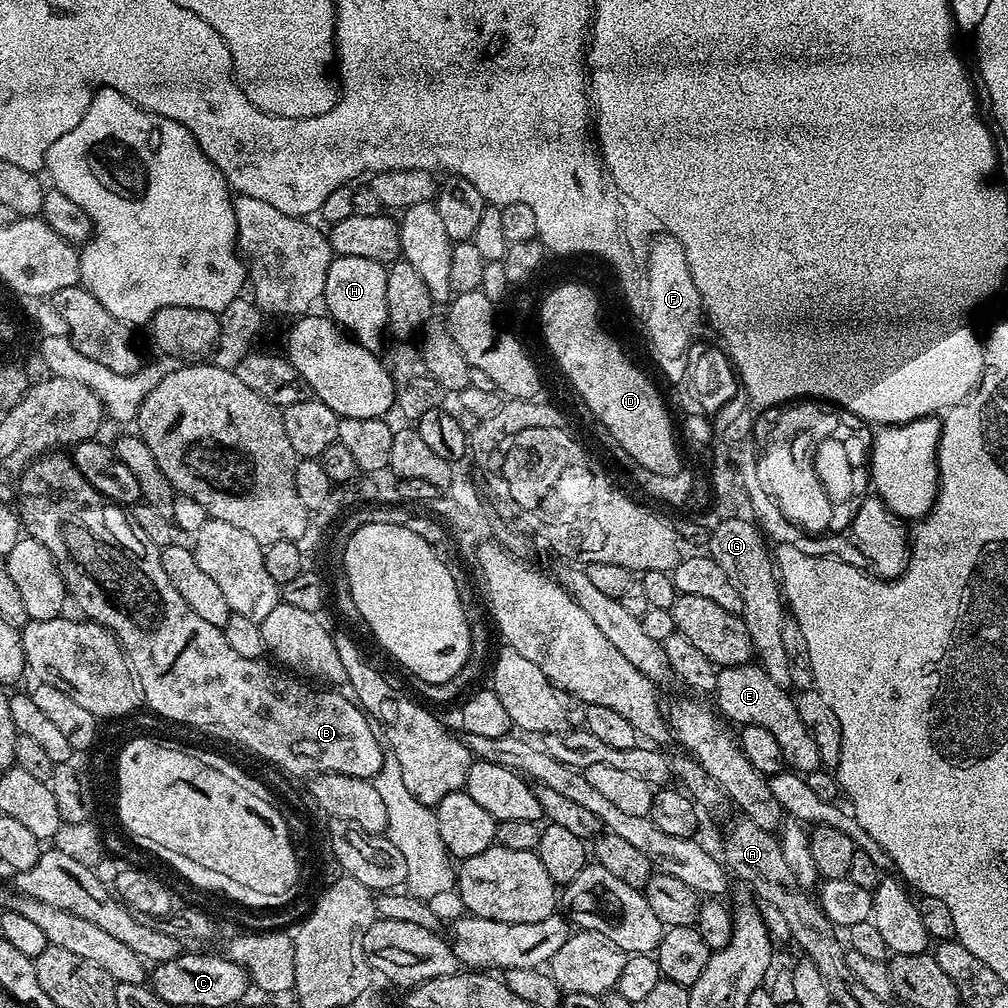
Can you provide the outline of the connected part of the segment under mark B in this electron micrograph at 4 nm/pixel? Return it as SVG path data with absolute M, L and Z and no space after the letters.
M53 450L33 460L24 469L19 477L19 480L21 479L20 488L18 484L20 522L23 531L27 535L34 537L38 542L42 542L46 546L46 550L50 550L50 554L62 574L64 585L68 587L71 603L76 603L84 611L81 613L87 619L110 629L115 634L116 641L124 647L124 653L128 655L128 665L132 667L132 675L136 677L136 683L140 686L140 695L143 703L145 705L149 704L164 720L173 720L176 724L189 724L190 727L197 728L198 731L205 732L208 736L217 736L220 740L229 740L232 744L241 744L246 751L253 752L256 756L261 756L261 761L267 762L269 765L275 765L276 768L292 778L296 778L296 776L308 778L321 772L337 772L338 774L346 774L363 780L372 780L373 777L376 777L379 774L380 767L383 765L386 748L378 735L377 729L374 727L373 721L369 719L364 709L359 704L348 702L342 698L342 694L337 690L325 690L323 687L313 686L275 663L272 663L273 665L267 664L267 659L242 658L242 654L237 654L230 647L230 642L226 642L223 628L210 626L210 622L205 622L199 614L194 614L190 610L190 606L186 606L182 594L178 594L178 590L174 590L174 585L170 583L170 578L166 578L166 570L162 570L160 549L154 544L146 543L136 525L132 523L129 513L121 505L105 500L103 494L98 490L94 490L94 486L90 486L88 479L78 471L75 459L71 455L63 456L64 454L63 451Z

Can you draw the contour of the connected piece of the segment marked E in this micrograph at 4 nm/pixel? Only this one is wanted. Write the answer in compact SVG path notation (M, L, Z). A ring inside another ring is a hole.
M759 663L720 668L714 699L725 721L733 720L736 726L766 726L766 730L770 730L770 734L774 734L774 739L778 741L778 750L782 750L782 758L791 771L807 774L821 767L818 745L810 730L806 730L806 722L798 718L793 693L785 685L774 682L774 678L770 678Z

